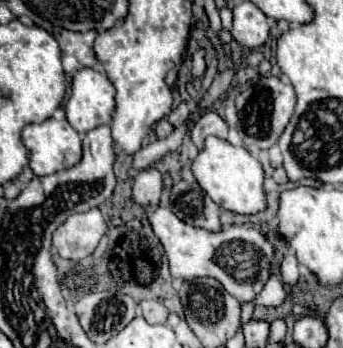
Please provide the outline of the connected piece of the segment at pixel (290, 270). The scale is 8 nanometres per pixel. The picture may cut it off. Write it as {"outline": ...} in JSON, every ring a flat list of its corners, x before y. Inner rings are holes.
{"outline":[[289,249,289,253,285,255,285,259,281,261,281,275,283,275,283,281,289,283,289,285,295,285,297,283,297,277,299,277,299,269,297,269,297,257,293,253,293,249]]}

